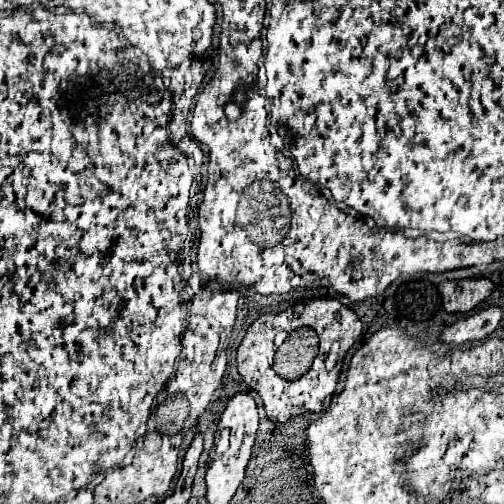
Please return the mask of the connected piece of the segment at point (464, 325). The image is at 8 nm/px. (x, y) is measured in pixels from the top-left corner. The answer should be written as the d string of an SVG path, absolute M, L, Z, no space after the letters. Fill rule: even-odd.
M489 306L481 312L475 312L451 324L447 330L443 330L441 340L455 342L455 344L461 344L467 340L483 340L497 328L499 320L501 320L501 308Z

